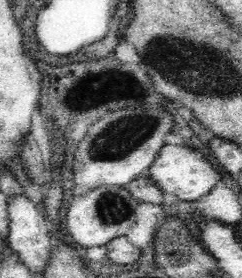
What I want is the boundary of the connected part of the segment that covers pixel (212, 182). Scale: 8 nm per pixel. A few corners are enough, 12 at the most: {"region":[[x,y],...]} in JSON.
{"region":[[167,145],[149,170],[165,192],[207,197],[225,173],[189,145]]}

